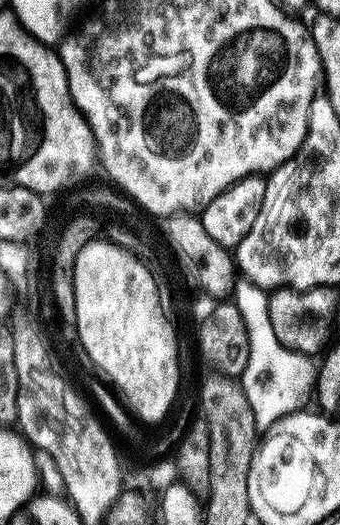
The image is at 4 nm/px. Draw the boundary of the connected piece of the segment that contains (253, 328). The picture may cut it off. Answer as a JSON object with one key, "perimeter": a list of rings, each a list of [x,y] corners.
{"perimeter":[[[242,277],[235,282],[232,301],[240,309],[248,329],[248,365],[240,376],[240,384],[248,403],[252,407],[255,425],[259,432],[269,431],[270,426],[293,411],[301,411],[307,406],[306,398],[311,398],[316,387],[316,363],[309,355],[288,349],[276,337],[272,329],[272,317],[268,315],[270,297],[265,287],[257,287],[249,279]]]}

